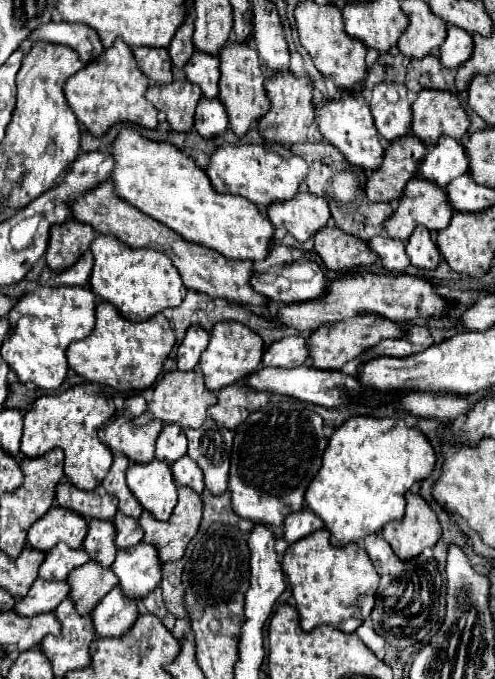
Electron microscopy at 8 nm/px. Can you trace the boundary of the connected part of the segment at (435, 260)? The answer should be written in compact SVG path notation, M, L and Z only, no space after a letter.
M415 228L407 242L407 256L415 268L433 270L439 264L439 248L427 228Z

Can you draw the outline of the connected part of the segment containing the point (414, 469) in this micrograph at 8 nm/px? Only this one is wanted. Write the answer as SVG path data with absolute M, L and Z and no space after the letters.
M349 418L329 438L323 466L305 492L305 504L311 512L303 508L285 518L287 544L313 534L323 524L331 534L333 546L347 546L379 532L387 522L405 514L405 492L413 482L427 478L433 466L435 452L421 430L407 426L399 418Z

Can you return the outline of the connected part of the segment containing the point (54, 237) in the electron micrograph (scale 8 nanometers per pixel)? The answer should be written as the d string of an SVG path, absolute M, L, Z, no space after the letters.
M65 220L63 224L55 224L51 228L51 234L49 234L49 248L45 252L45 260L47 260L47 266L53 268L53 270L65 270L69 266L73 266L79 256L89 250L91 242L95 238L95 230L89 226L89 224L83 224L83 222L77 222L77 220Z

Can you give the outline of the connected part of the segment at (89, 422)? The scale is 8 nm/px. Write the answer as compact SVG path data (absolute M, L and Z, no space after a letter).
M79 384L63 394L39 396L33 402L33 406L25 412L21 452L29 458L37 458L53 448L61 448L65 452L67 478L77 488L95 490L103 482L113 462L113 454L99 440L99 428L107 424L113 414L113 400L107 394L103 394L97 384Z

